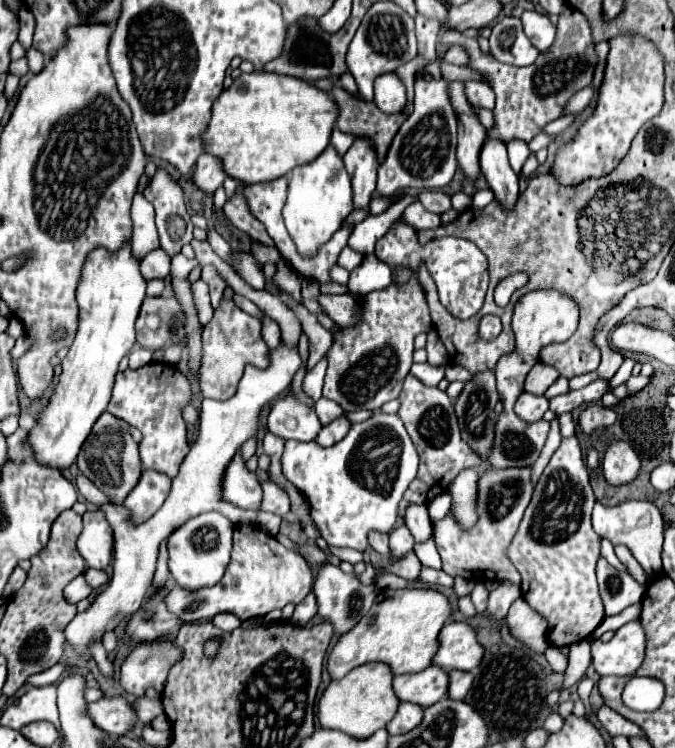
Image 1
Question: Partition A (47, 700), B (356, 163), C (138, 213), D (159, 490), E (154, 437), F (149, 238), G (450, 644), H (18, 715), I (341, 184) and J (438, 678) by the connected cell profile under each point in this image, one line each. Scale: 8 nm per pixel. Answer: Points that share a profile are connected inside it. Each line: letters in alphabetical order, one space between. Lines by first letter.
A H
B
C F
D
E
G
I
J

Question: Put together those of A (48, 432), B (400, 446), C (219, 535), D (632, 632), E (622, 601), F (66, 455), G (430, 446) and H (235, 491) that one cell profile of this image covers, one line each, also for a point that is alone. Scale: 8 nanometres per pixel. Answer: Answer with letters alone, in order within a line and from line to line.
A F
B
C
D
E
G
H

